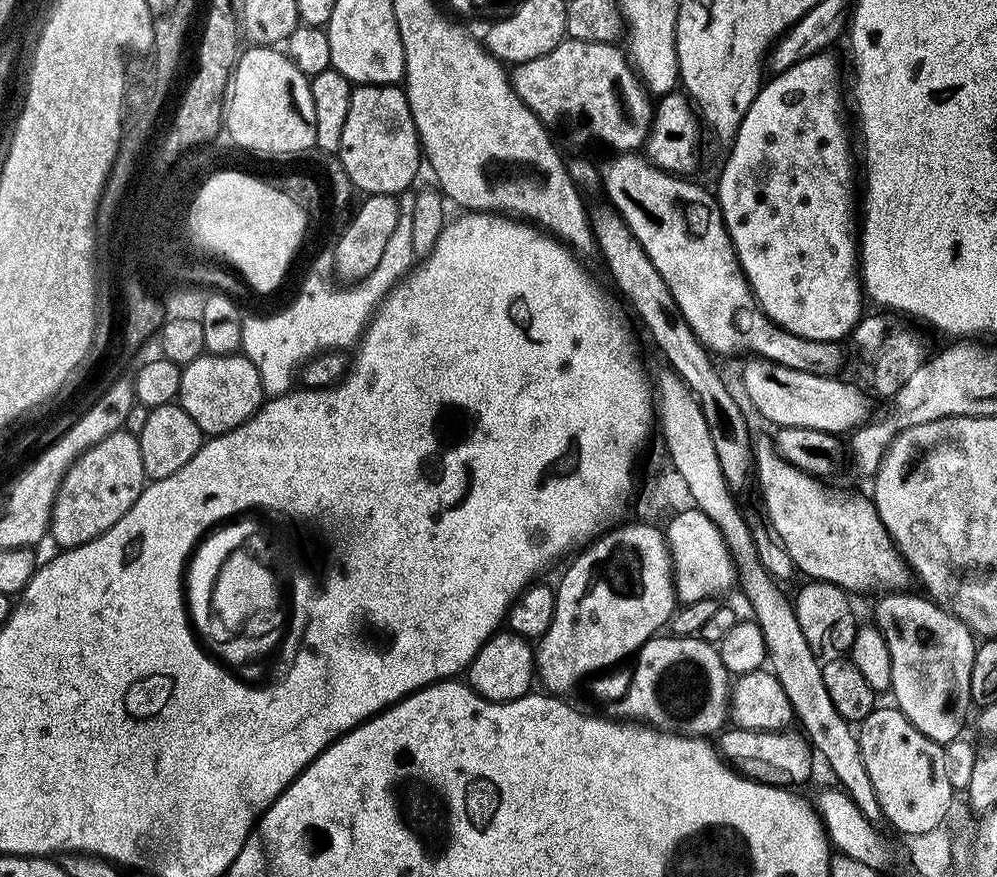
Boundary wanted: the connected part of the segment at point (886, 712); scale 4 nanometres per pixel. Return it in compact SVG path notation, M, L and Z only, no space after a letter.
M895 706L873 708L865 720L859 721L858 735L862 761L865 763L866 774L869 775L874 794L877 795L883 819L892 823L901 834L930 831L943 825L948 820L948 811L952 808L952 780L948 777L945 749L916 729L907 720L906 714Z

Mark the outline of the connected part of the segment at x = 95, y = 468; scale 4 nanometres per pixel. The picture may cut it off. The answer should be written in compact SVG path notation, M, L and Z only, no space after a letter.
M124 428L110 434L80 455L65 474L52 507L51 539L61 549L92 541L125 516L141 496L147 480L137 435Z

